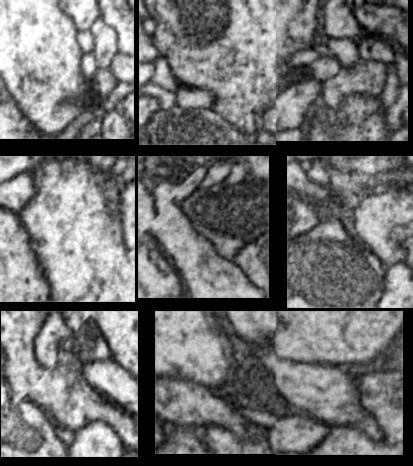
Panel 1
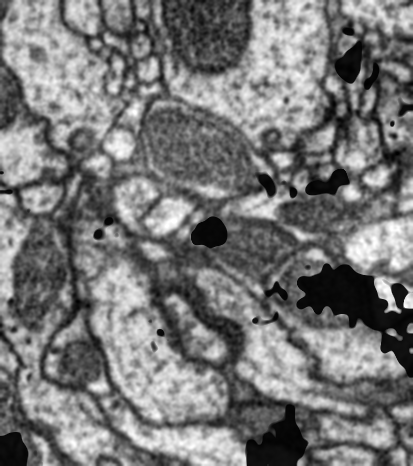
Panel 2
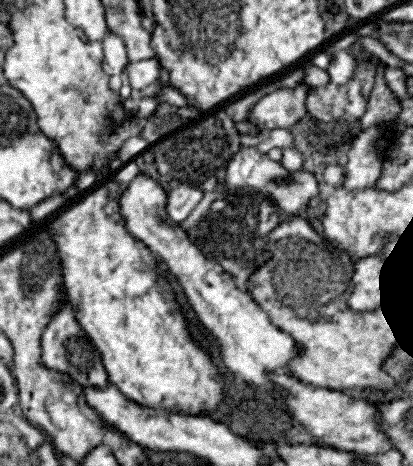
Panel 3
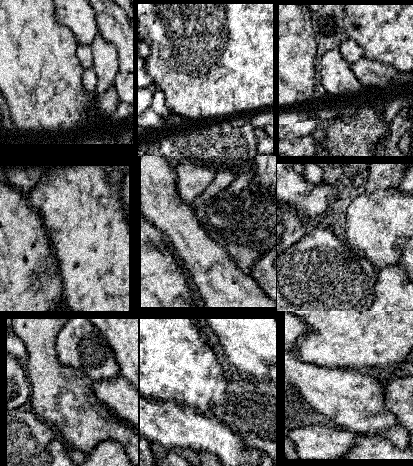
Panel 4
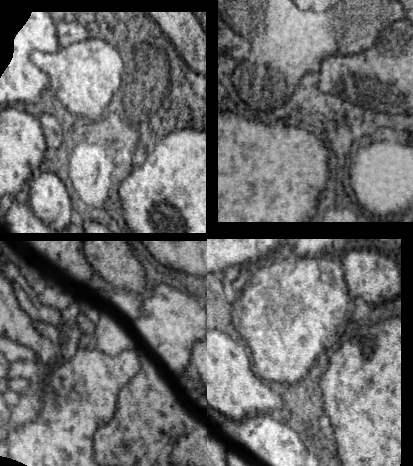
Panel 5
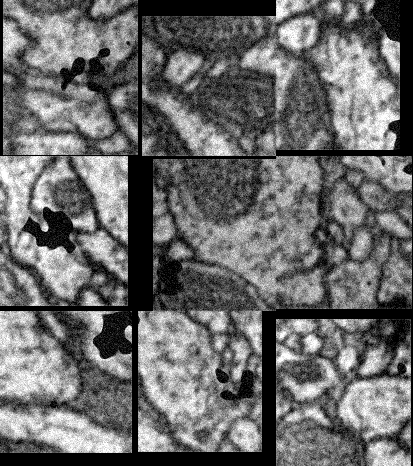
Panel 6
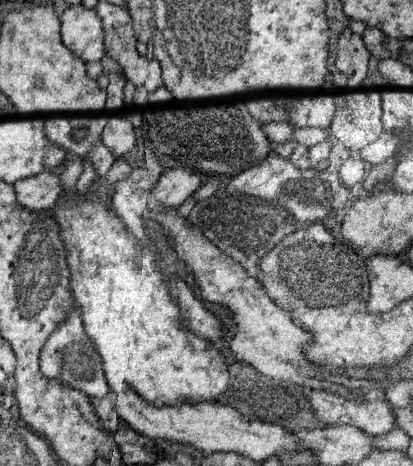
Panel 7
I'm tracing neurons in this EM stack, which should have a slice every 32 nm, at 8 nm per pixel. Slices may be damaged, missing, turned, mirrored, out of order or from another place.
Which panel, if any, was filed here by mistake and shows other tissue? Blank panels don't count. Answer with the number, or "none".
5

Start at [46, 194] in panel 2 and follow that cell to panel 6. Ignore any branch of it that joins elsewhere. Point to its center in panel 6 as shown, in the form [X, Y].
[298, 36]

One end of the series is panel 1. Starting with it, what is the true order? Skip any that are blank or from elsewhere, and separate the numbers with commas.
1, 4, 3, 6, 7, 2

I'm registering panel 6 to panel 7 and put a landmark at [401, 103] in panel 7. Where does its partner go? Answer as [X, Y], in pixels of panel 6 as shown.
[398, 279]

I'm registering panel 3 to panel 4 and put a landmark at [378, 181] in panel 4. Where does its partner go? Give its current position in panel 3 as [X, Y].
[355, 177]

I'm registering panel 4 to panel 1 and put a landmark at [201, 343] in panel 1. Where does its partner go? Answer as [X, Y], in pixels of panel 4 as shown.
[187, 360]

